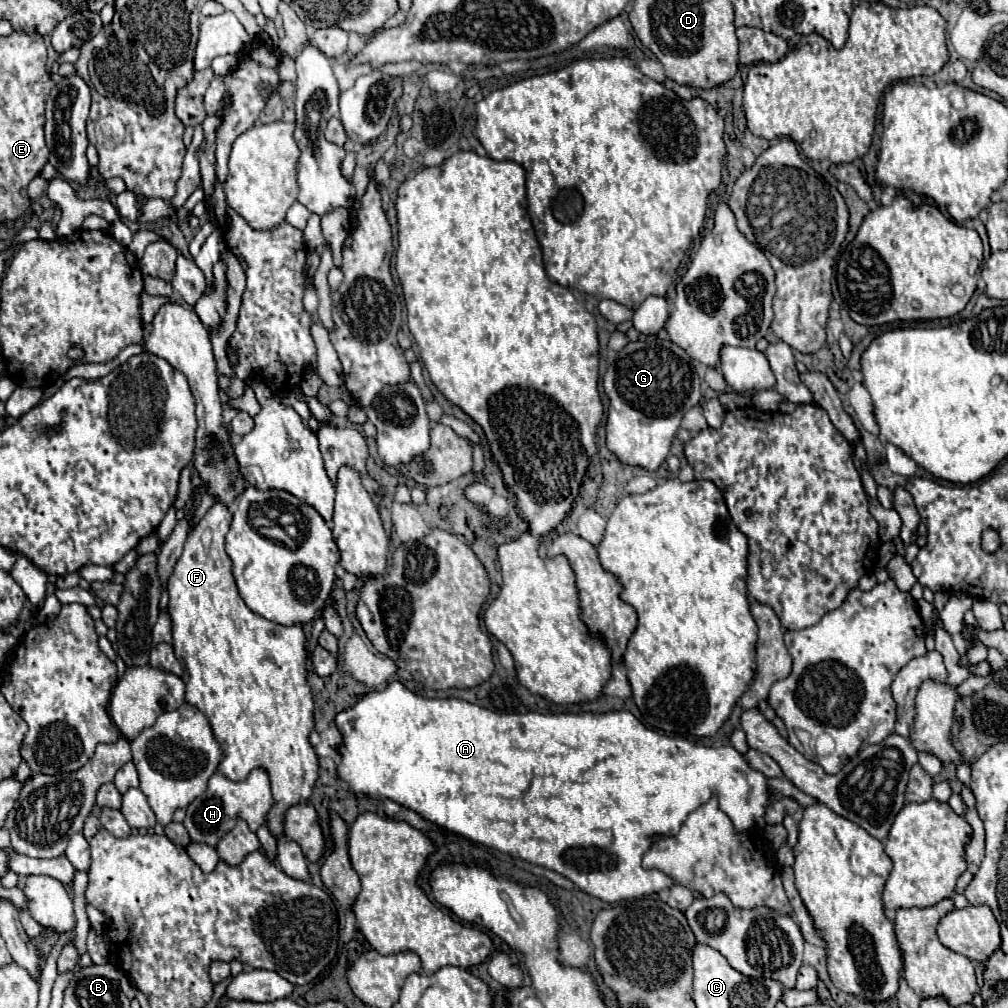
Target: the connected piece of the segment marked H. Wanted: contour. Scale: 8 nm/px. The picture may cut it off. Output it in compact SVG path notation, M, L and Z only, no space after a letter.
M254 769L246 781L230 781L220 773L214 773L208 781L208 789L198 795L186 809L184 827L194 843L204 843L216 847L216 843L236 825L238 819L246 821L250 831L258 831L264 825L266 813L272 809L274 799L270 793L270 779L264 769Z

